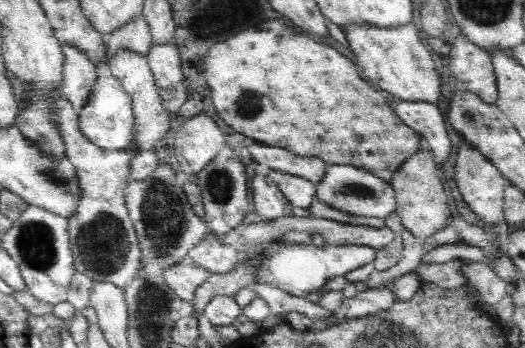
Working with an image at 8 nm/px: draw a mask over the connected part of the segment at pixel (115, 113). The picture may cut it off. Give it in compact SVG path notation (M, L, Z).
M114 74L109 77L99 77L97 81L96 87L92 89L90 103L79 112L80 130L92 143L104 150L124 150L126 147L136 147L139 129L136 128L132 96L124 90L124 86Z

